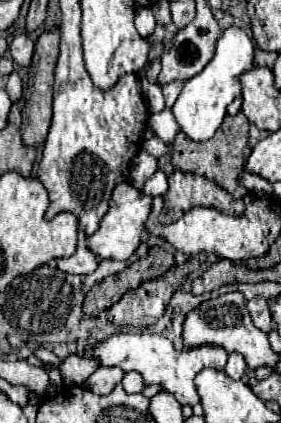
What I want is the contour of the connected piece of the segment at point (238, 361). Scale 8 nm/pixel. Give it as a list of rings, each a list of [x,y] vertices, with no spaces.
[[[238,352],[228,354],[228,364],[226,364],[224,372],[226,372],[230,378],[240,380],[242,374],[244,374],[244,370],[246,370],[246,360],[244,360],[244,356],[240,356]]]

